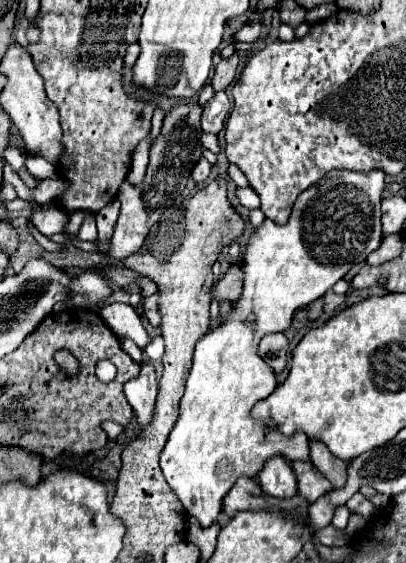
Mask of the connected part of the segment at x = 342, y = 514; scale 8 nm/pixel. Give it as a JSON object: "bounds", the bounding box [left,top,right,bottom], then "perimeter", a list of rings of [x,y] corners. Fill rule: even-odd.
{"bounds":[333,506,349,530],"perimeter":[[[339,506],[337,510],[335,510],[335,516],[333,516],[333,526],[335,528],[339,528],[339,530],[345,530],[345,526],[347,526],[347,520],[349,520],[349,510],[345,508],[345,506]]]}

